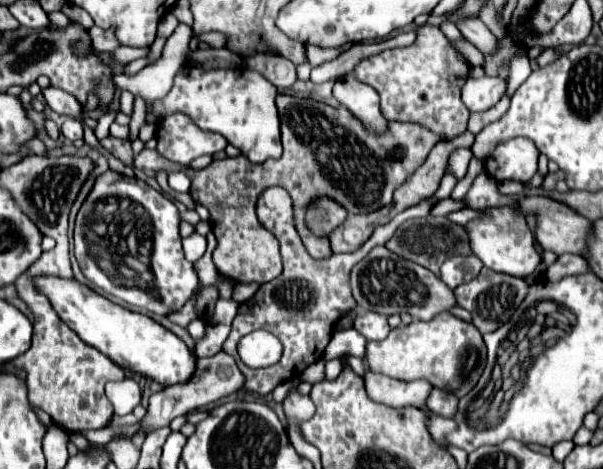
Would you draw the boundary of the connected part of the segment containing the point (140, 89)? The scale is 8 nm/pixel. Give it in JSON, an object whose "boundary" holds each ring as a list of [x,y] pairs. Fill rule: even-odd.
{"boundary":[[[177,25],[177,29],[173,31],[173,35],[167,37],[167,43],[165,43],[165,47],[163,47],[161,59],[157,59],[157,61],[151,63],[151,65],[145,65],[145,67],[143,67],[139,73],[135,73],[135,75],[125,75],[125,73],[121,73],[121,71],[115,73],[113,79],[115,79],[115,85],[117,85],[117,87],[127,89],[133,97],[141,97],[141,99],[145,101],[145,107],[147,107],[145,123],[149,123],[149,125],[157,125],[159,117],[151,111],[151,105],[153,105],[155,101],[159,101],[159,97],[163,99],[163,97],[169,93],[169,89],[173,87],[173,79],[175,79],[175,75],[185,67],[191,37],[193,37],[193,29],[191,29],[189,25]]]}

